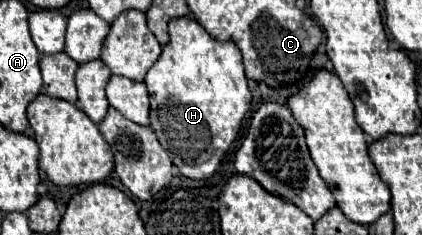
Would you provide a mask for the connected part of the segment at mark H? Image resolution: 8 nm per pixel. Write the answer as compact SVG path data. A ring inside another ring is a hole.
M181 16L169 22L169 42L163 46L161 58L145 74L145 84L151 98L151 130L157 134L161 146L171 156L173 164L183 176L209 178L221 164L225 152L239 134L241 120L245 118L251 102L251 90L243 72L241 50L233 42L213 38L195 18Z

